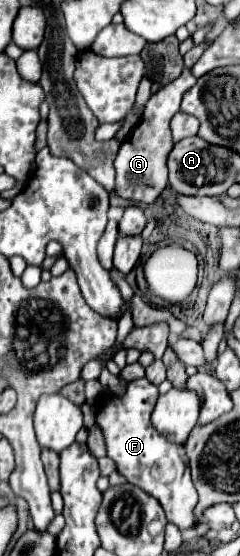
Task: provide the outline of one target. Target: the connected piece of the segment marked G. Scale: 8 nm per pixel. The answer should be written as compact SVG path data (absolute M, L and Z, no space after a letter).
M183 69L183 73L165 85L159 93L155 93L147 105L143 121L137 125L137 129L121 143L117 157L115 157L115 193L129 201L143 201L153 203L159 193L167 187L167 155L173 147L173 137L169 131L171 117L179 111L183 95L197 83L197 77L191 73L191 69Z

